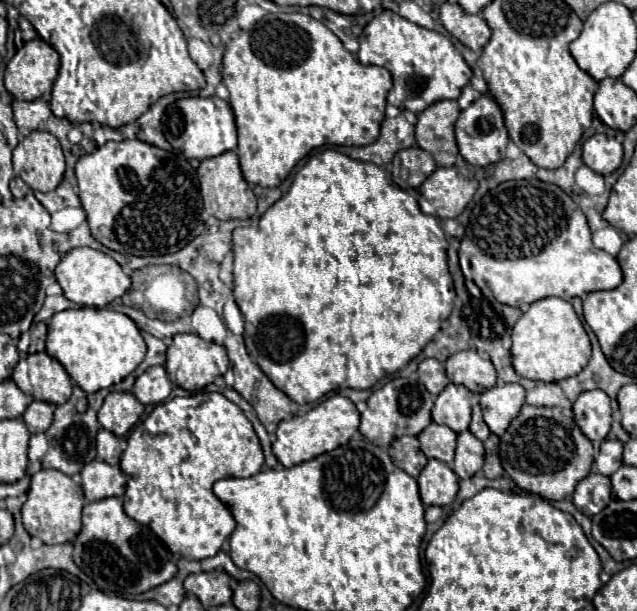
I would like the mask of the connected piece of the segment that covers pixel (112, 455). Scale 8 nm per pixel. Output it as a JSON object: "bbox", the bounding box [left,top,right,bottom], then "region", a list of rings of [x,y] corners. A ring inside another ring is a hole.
{"bbox":[96,429,122,465],"region":[[[100,429],[98,437],[96,437],[96,449],[98,449],[98,459],[100,461],[106,461],[110,465],[118,465],[120,463],[122,441],[114,433],[110,433],[106,429]]]}

